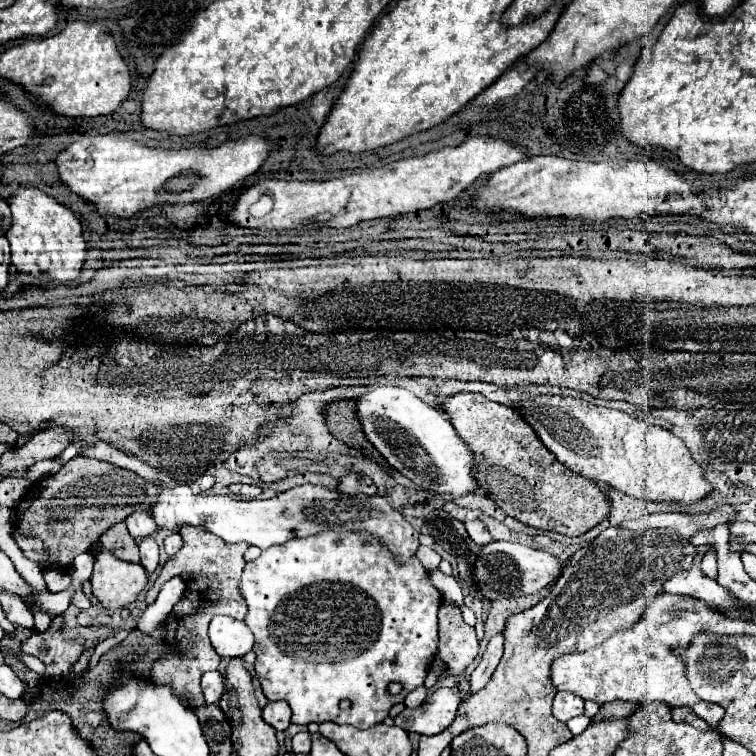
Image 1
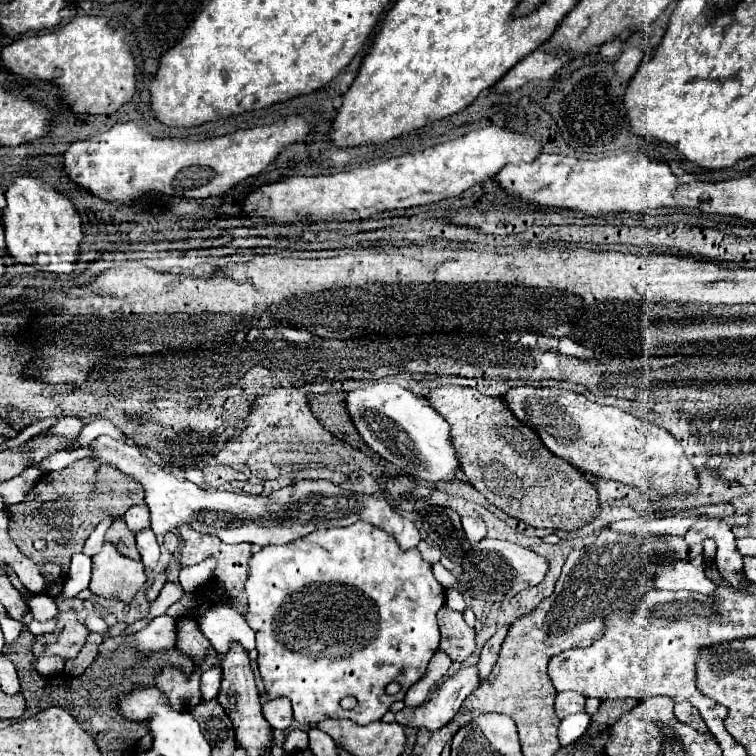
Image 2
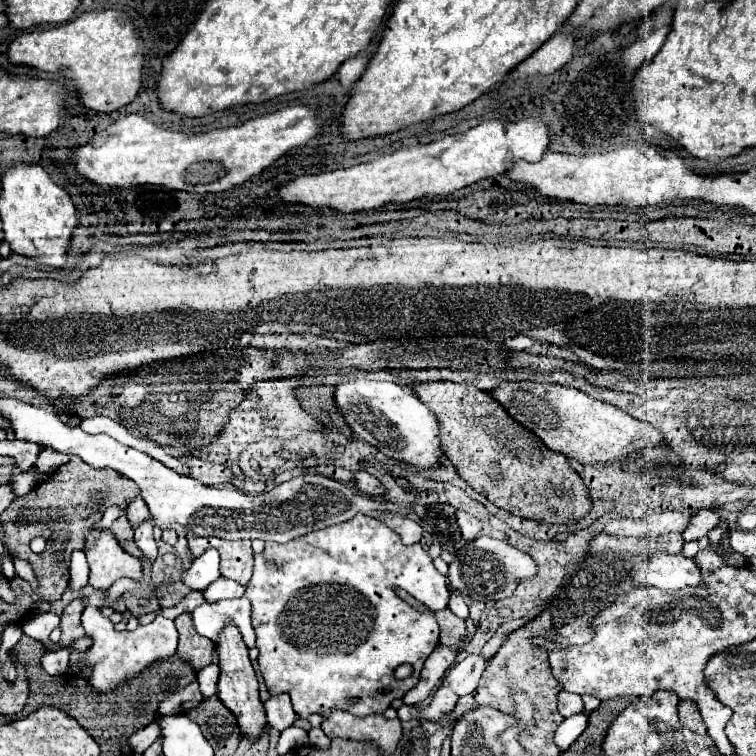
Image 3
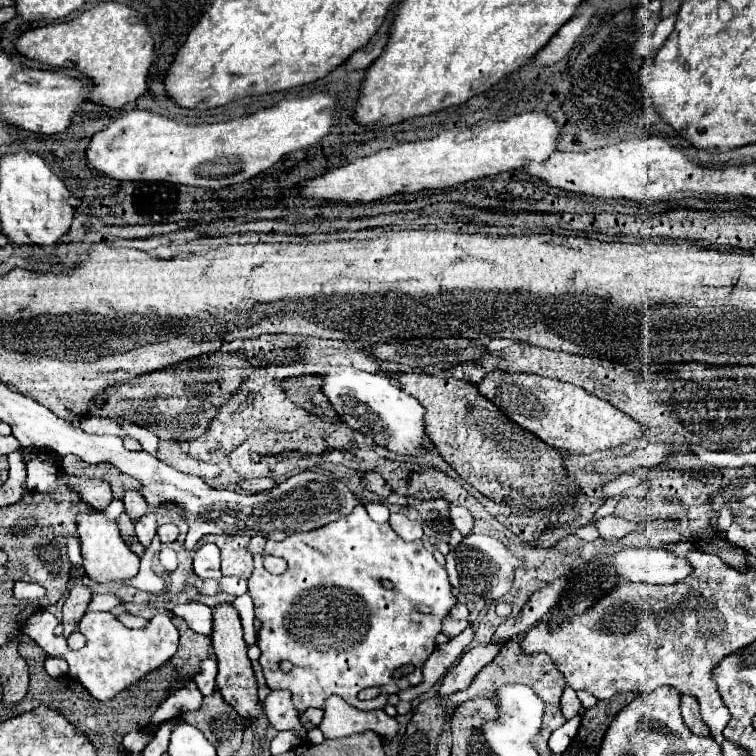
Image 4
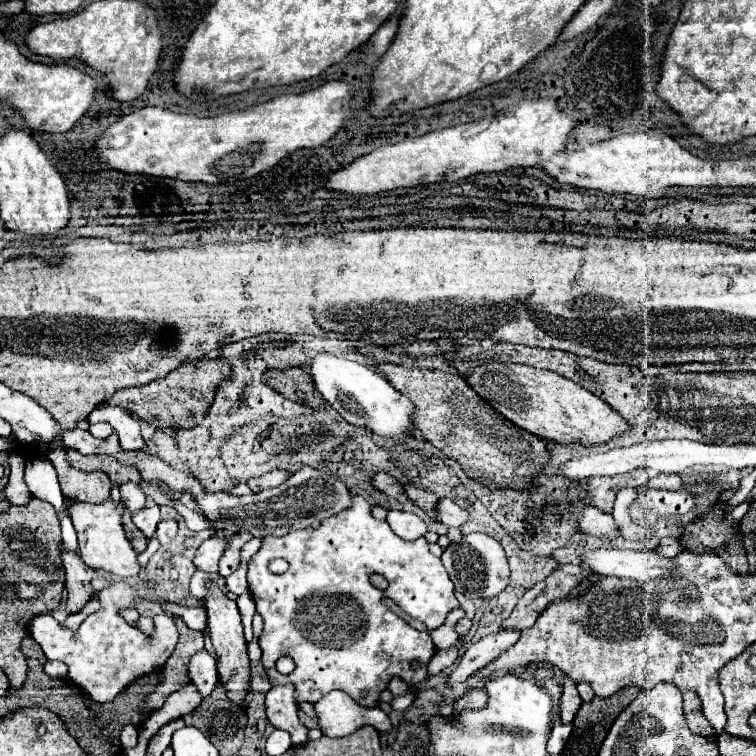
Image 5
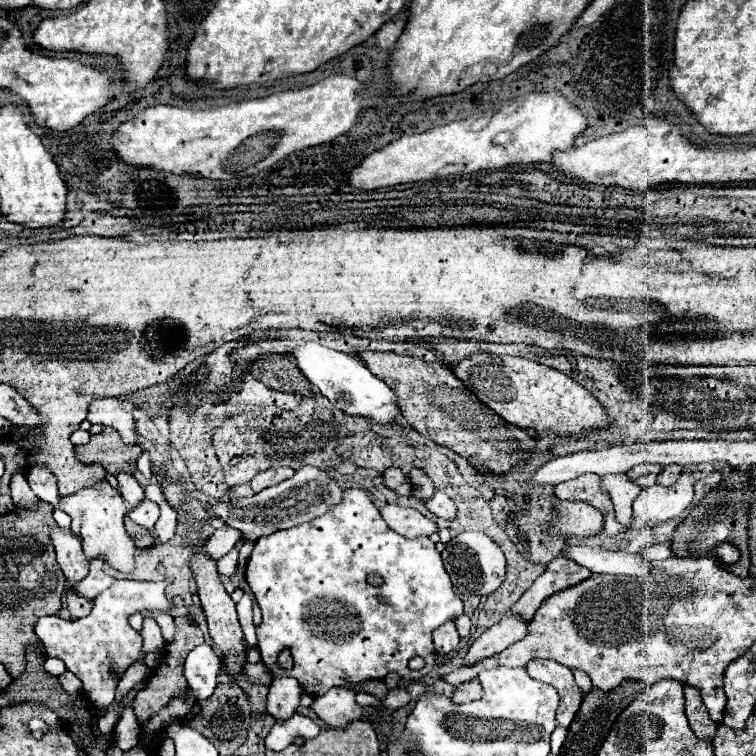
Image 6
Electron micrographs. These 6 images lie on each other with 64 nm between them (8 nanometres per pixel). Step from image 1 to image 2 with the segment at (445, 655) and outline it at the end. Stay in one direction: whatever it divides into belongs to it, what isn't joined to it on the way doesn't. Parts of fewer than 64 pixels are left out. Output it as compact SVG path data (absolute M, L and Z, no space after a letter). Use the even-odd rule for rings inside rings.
M448 606L440 608L438 612L440 624L440 650L446 652L452 662L464 662L474 652L474 628L464 622L460 612L450 610Z

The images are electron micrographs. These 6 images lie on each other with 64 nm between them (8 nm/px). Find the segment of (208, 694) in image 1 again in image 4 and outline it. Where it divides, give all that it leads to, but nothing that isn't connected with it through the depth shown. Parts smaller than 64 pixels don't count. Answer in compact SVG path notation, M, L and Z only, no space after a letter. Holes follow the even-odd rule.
M208 658L208 660L200 662L200 672L194 676L194 682L204 696L208 696L216 690L216 672L218 670L216 670L216 660L214 658Z

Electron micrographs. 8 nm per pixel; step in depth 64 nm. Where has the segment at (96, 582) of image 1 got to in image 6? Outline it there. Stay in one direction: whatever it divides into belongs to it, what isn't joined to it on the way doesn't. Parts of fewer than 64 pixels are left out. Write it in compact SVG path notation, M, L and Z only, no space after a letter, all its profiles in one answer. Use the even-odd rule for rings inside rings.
M108 480L96 482L96 486L80 488L72 496L60 496L60 508L72 518L72 532L80 536L86 558L102 556L110 566L122 572L130 572L134 568L134 540L124 530L124 514L128 512L128 504L120 496L116 488Z

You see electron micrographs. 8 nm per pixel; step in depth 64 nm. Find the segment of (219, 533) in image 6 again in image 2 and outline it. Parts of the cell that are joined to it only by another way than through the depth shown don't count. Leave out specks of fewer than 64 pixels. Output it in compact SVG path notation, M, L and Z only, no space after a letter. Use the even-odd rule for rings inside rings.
M208 556L196 566L186 566L180 570L180 586L186 592L194 592L202 586L206 586L214 578L214 568L216 568L216 558Z

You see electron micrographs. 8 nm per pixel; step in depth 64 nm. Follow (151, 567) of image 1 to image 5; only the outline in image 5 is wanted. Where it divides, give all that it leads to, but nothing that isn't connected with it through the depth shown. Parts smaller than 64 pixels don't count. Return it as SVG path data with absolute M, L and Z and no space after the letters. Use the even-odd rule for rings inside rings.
M146 506L140 512L132 514L132 522L144 532L146 538L152 538L156 532L156 524L160 522L160 506Z

